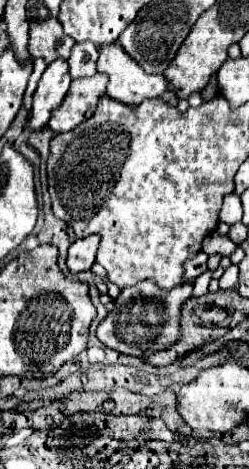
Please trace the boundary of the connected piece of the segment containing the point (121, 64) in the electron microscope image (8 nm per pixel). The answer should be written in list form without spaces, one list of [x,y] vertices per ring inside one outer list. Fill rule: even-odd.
[[[120,43],[102,45],[98,71],[108,75],[108,95],[130,107],[140,105],[144,99],[158,97],[168,89],[166,77],[160,73],[146,73],[136,61],[132,61]]]

